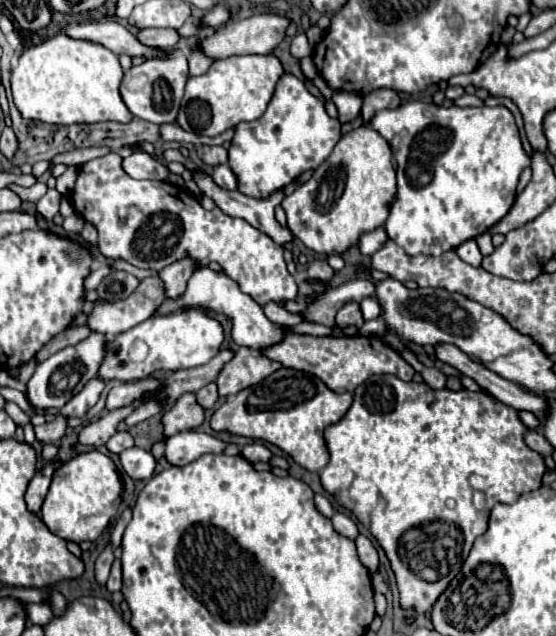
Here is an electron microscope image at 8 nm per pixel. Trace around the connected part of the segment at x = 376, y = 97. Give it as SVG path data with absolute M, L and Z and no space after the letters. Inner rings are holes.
M374 90L372 94L364 96L362 118L368 122L380 110L384 110L384 108L396 108L396 106L400 106L400 96L394 90Z

